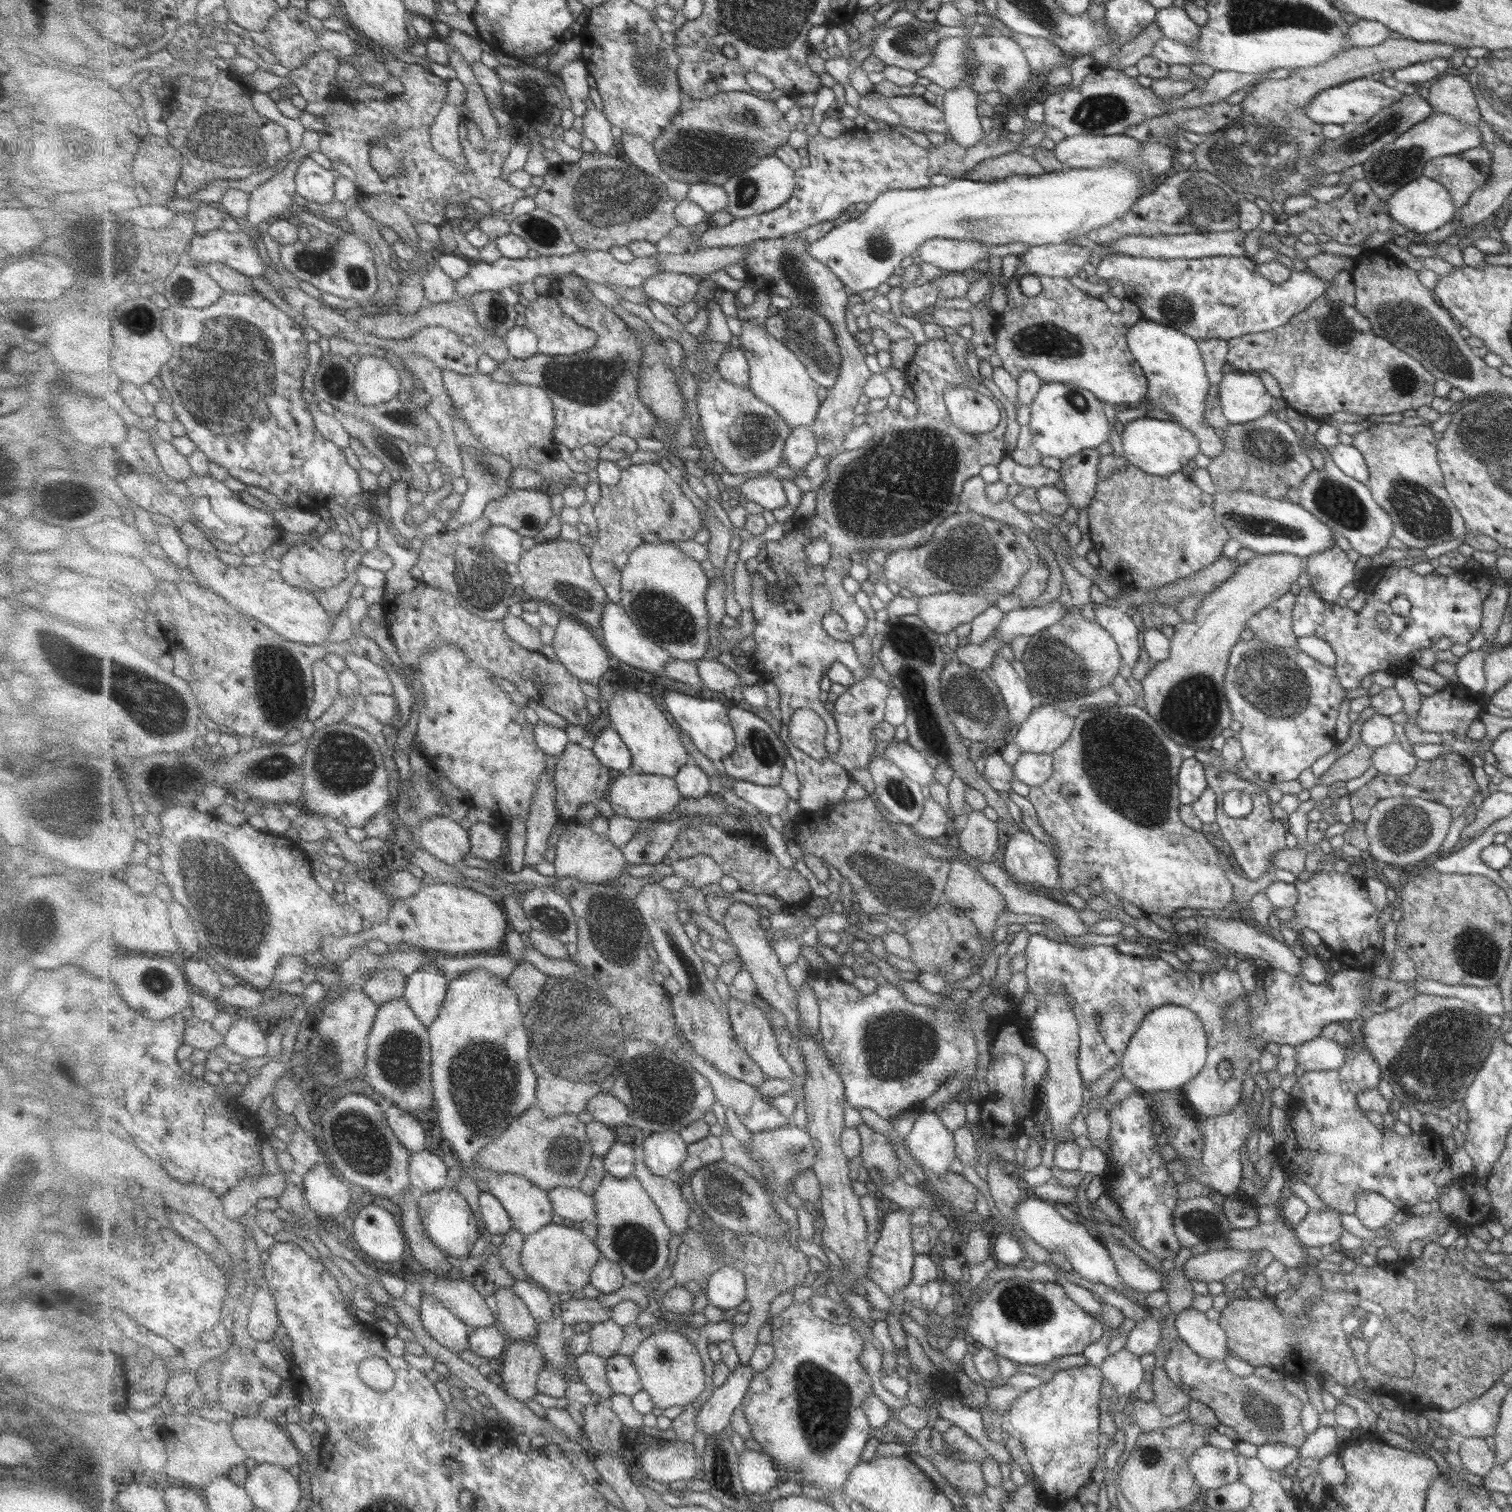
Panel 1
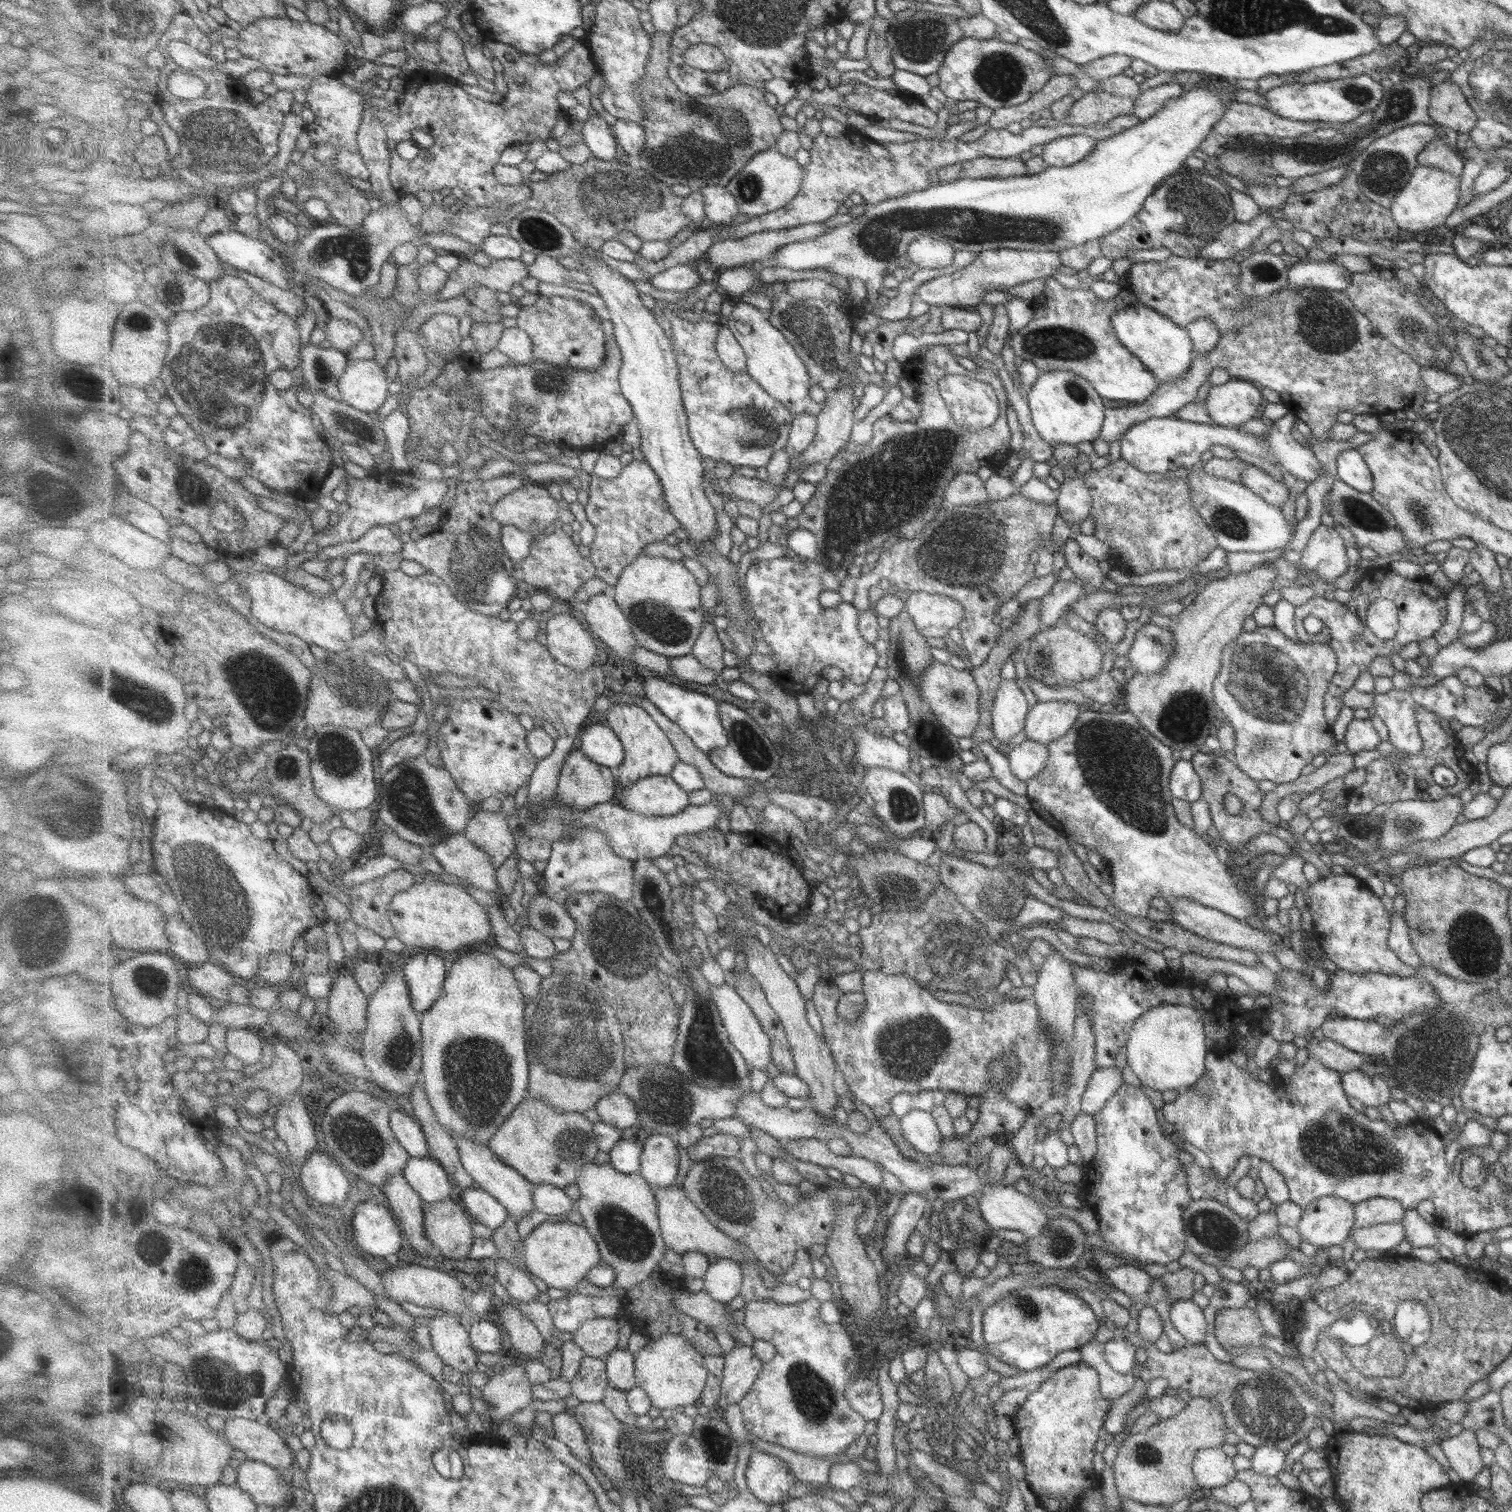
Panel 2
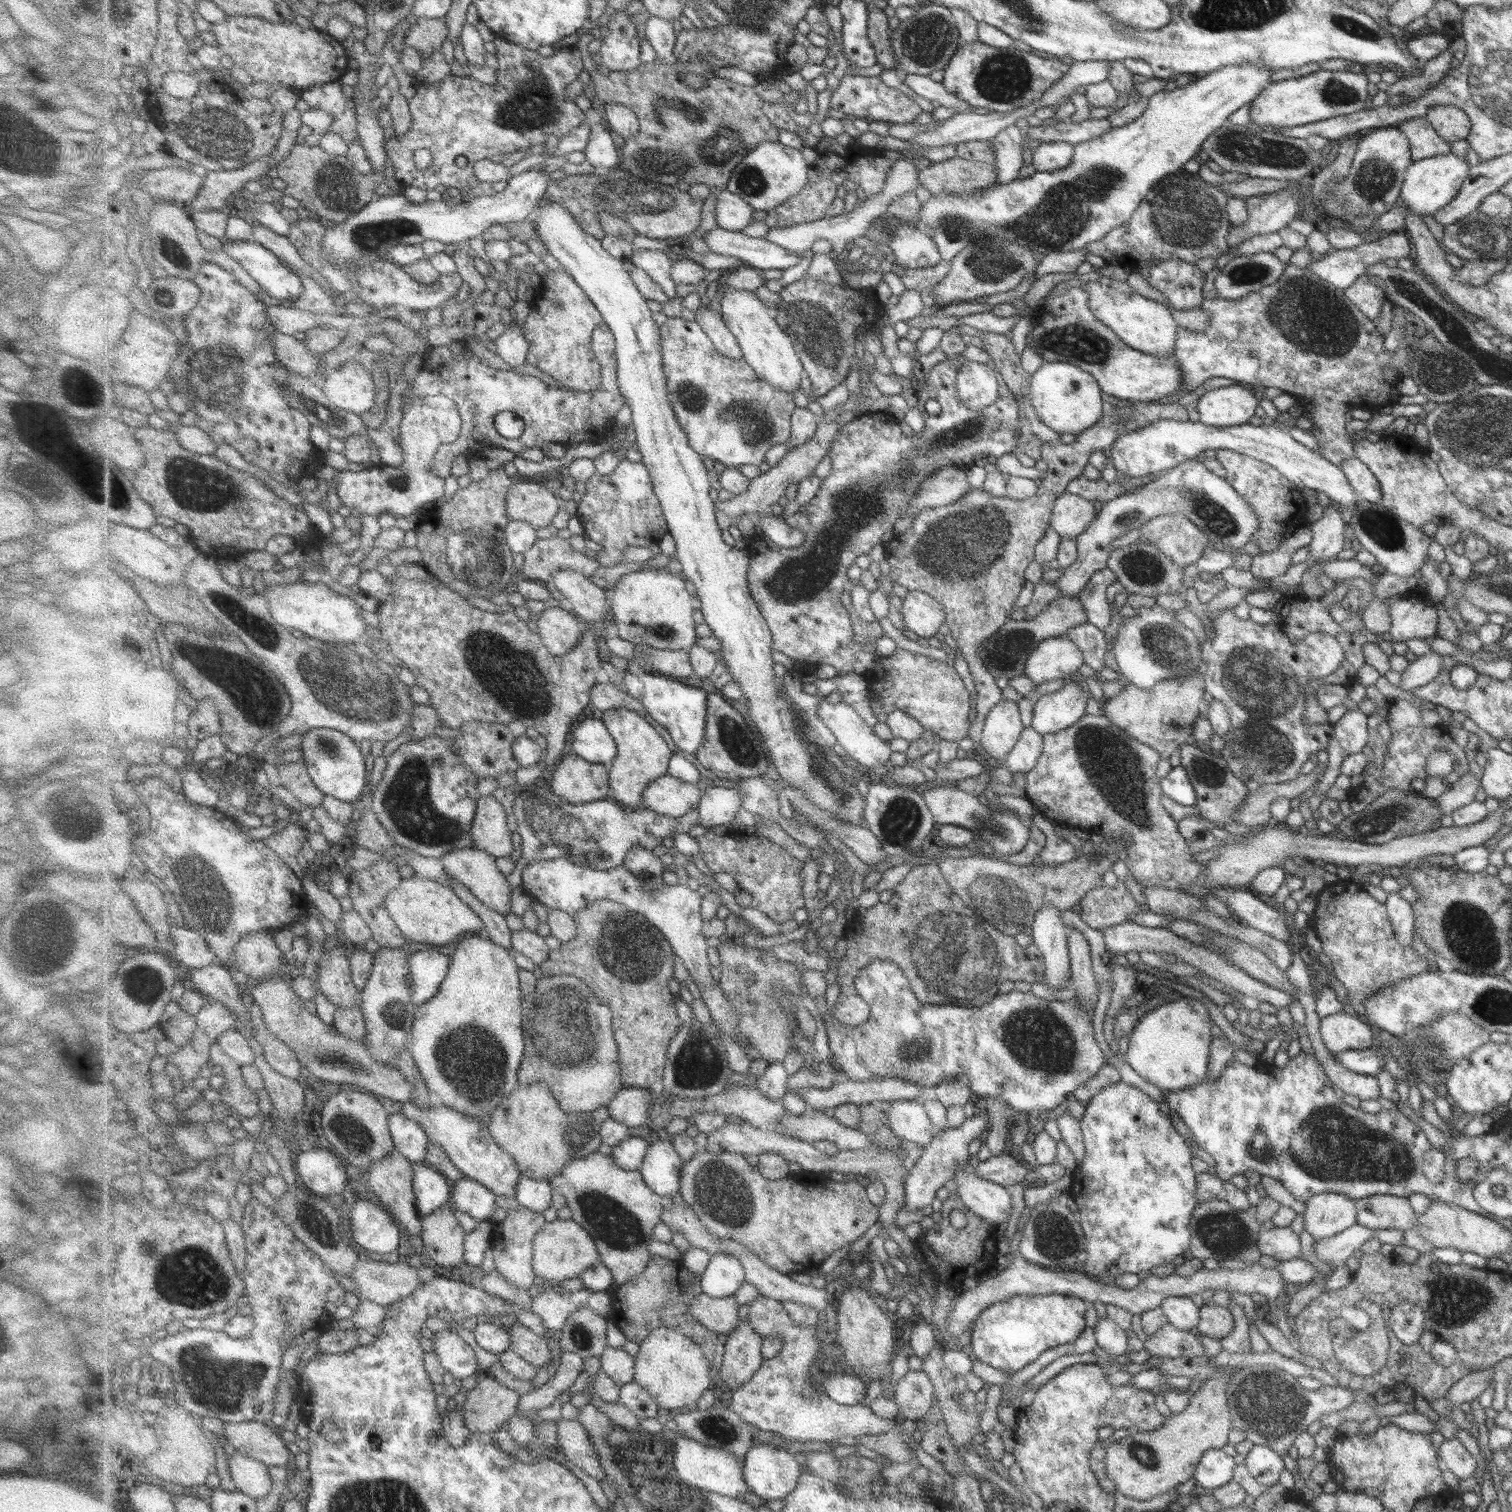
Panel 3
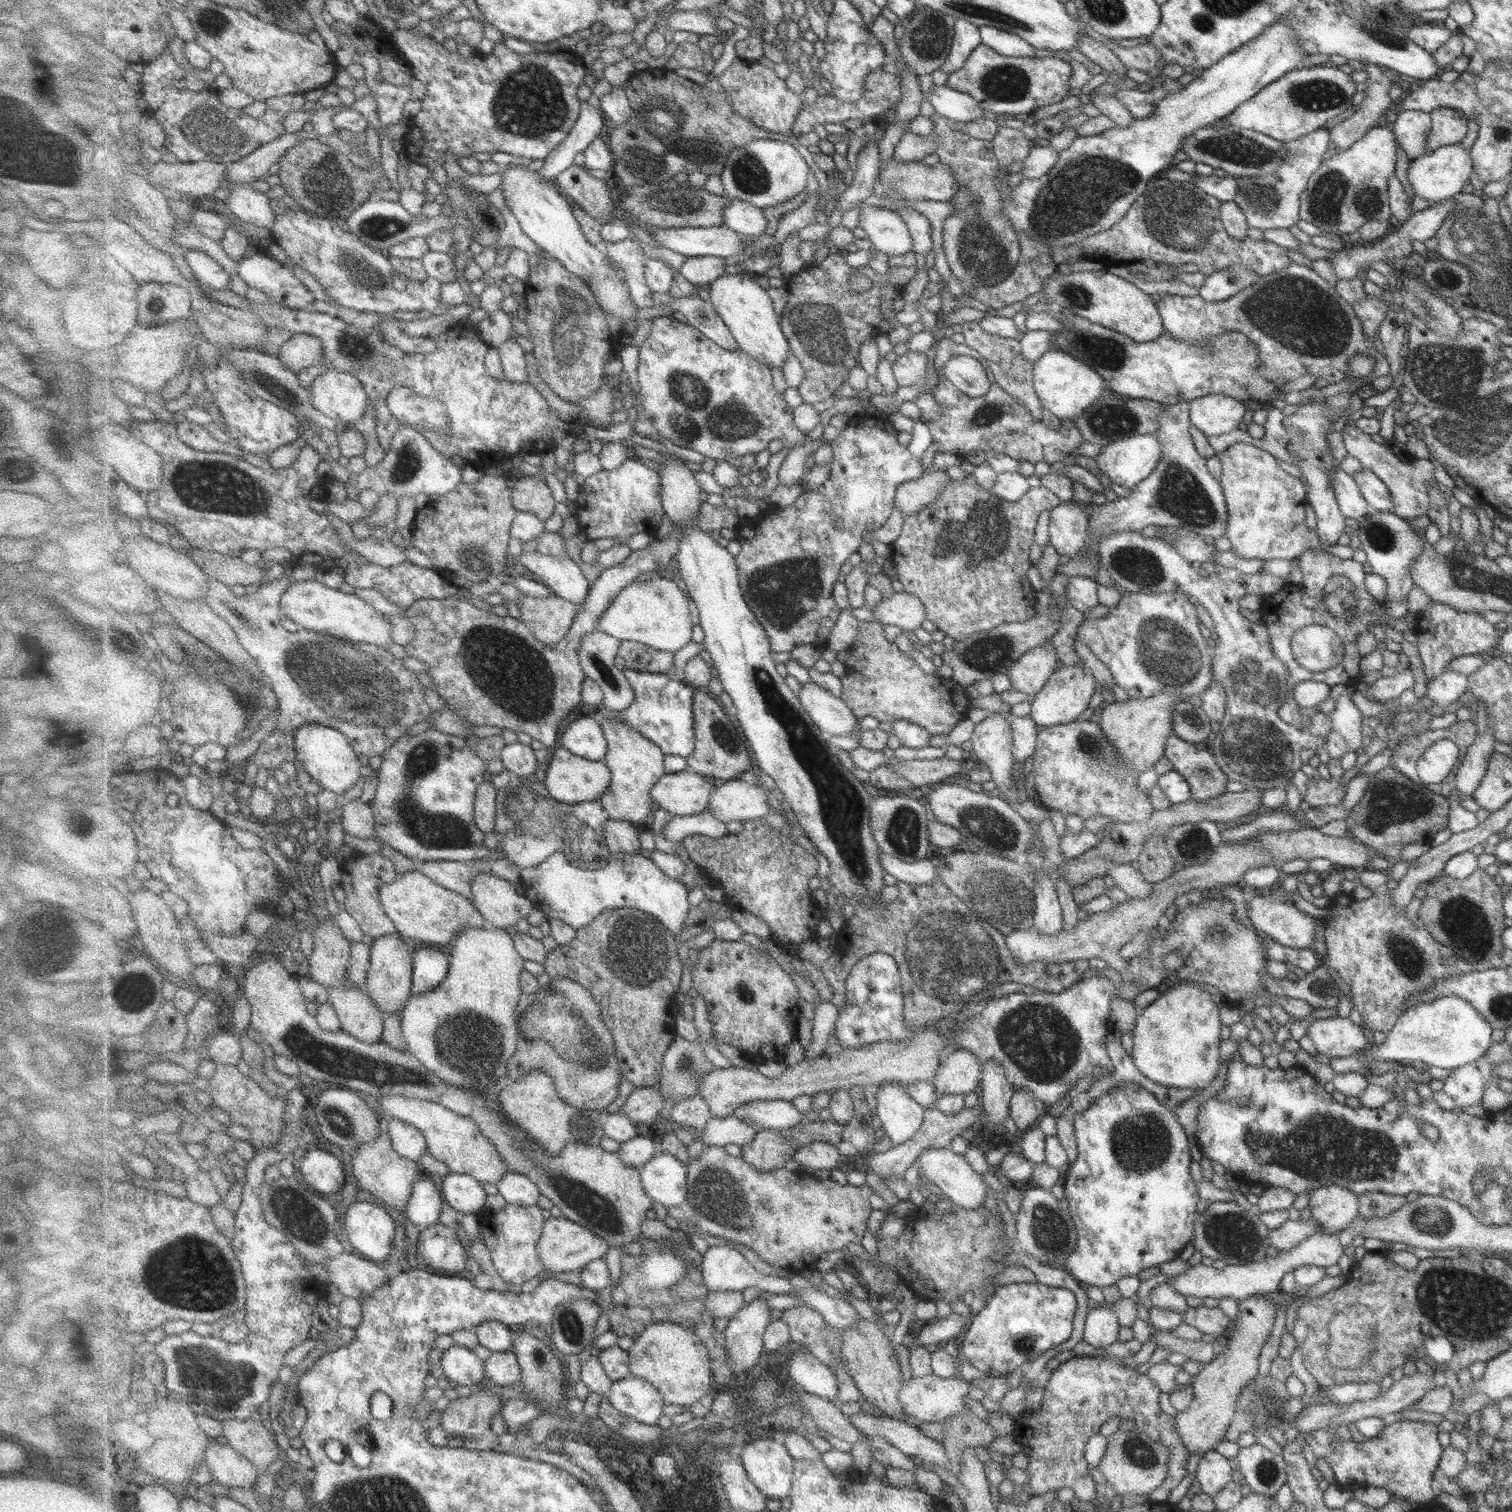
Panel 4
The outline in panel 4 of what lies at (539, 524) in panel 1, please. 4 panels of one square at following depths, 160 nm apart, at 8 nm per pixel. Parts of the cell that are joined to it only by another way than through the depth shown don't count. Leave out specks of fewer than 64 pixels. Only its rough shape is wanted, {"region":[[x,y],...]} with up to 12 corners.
{"region":[[522,477],[512,488],[519,512],[545,522],[555,500],[545,480]]}

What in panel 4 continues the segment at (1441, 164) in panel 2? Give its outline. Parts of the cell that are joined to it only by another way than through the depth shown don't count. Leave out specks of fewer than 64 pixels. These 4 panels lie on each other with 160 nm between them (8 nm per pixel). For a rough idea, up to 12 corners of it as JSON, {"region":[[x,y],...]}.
{"region":[[1401,110],[1387,122],[1409,160],[1426,152],[1429,113]]}

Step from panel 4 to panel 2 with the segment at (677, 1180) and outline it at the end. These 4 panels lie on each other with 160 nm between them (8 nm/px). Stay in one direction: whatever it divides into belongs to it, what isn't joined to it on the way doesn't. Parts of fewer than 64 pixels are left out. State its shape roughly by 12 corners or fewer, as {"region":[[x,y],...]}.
{"region":[[655,1132],[644,1142],[639,1173],[654,1188],[679,1176],[674,1137]]}

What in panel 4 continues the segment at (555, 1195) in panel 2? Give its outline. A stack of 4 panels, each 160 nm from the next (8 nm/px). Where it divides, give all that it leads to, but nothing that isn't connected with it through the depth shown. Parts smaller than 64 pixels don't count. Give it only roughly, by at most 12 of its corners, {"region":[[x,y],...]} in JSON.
{"region":[[511,1172],[497,1189],[507,1203],[535,1206],[542,1194],[527,1175]]}

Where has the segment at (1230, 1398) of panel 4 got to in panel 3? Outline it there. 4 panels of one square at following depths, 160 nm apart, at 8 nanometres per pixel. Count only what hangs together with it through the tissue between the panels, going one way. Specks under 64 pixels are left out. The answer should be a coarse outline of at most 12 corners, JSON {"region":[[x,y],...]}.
{"region":[[1220,1368],[1159,1430],[1104,1449],[1119,1494],[1149,1500],[1192,1477],[1232,1427]]}

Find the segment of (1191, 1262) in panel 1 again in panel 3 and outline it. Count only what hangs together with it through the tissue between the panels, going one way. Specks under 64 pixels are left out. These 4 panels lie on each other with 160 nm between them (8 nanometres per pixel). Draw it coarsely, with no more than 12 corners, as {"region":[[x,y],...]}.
{"region":[[1287,1226],[1262,1228],[1255,1246],[1277,1261],[1301,1258]]}

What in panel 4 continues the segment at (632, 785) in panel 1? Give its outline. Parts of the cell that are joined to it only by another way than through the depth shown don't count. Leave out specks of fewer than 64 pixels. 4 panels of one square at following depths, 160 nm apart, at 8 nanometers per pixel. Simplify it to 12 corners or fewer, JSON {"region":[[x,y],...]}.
{"region":[[691,770],[668,772],[653,787],[671,816],[708,810],[717,782]]}

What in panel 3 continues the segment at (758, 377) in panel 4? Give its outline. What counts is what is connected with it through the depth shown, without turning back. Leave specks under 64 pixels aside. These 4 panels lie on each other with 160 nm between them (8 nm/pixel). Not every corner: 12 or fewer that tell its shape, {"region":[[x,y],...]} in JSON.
{"region":[[696,321],[660,328],[690,445],[726,468],[789,442],[791,394]]}

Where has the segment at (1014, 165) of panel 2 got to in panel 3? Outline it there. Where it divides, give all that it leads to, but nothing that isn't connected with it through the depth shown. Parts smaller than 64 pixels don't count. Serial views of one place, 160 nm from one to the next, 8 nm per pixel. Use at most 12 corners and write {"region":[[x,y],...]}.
{"region":[[951,157],[920,170],[932,196],[994,186],[996,163]]}

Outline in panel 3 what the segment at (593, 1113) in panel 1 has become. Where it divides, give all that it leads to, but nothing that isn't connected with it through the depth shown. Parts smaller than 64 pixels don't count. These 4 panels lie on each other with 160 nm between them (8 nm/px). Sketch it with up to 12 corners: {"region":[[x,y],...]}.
{"region":[[623,1088],[607,1105],[627,1126],[650,1122],[655,1098],[647,1089]]}

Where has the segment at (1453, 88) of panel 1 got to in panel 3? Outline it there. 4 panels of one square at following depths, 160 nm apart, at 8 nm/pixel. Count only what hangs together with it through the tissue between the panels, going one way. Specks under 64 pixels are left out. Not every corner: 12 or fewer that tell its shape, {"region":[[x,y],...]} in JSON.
{"region":[[1433,105],[1423,117],[1443,142],[1469,135],[1457,107]]}

